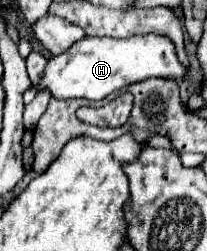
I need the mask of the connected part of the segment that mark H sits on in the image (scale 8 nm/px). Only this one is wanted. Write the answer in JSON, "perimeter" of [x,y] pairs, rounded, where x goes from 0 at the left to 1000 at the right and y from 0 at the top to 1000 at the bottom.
{"perimeter":[[[638,139],[618,155],[560,147],[406,147],[357,171],[319,211],[271,219],[232,243],[203,323],[184,347],[242,355],[280,394],[329,386],[415,386],[435,402],[493,402],[551,363],[580,363],[609,339],[725,315],[725,307],[879,307],[889,259],[860,243],[841,171],[802,139]]]}

